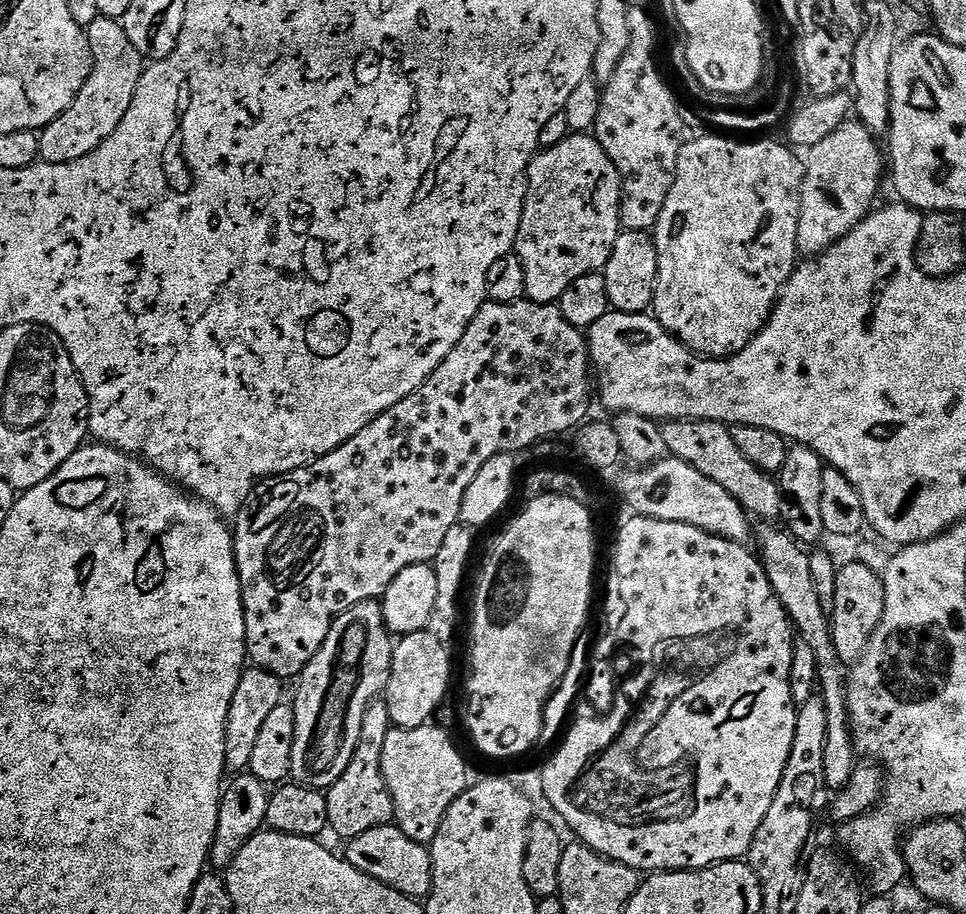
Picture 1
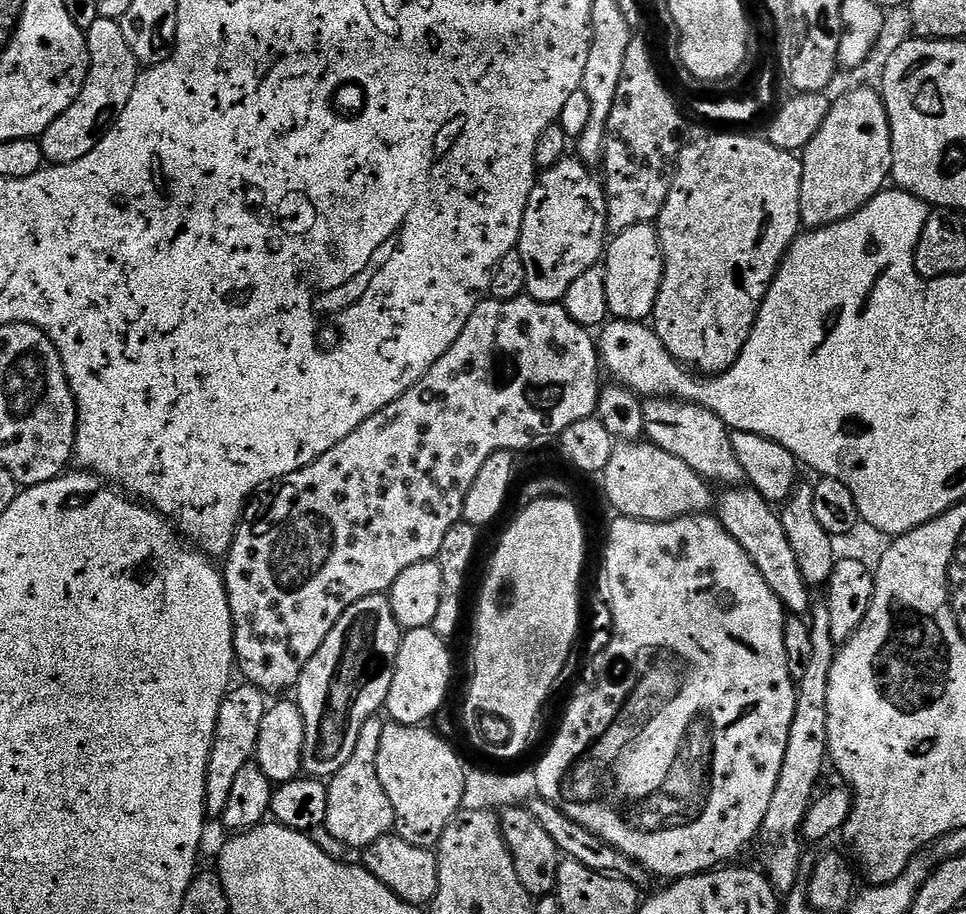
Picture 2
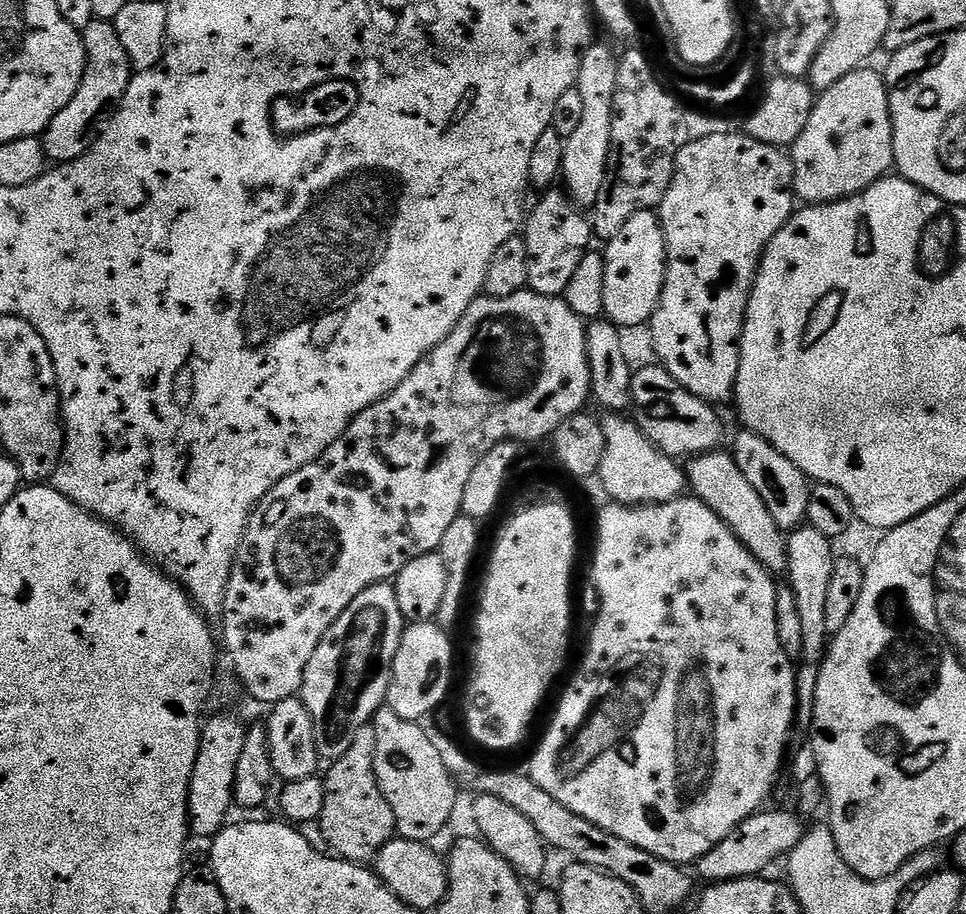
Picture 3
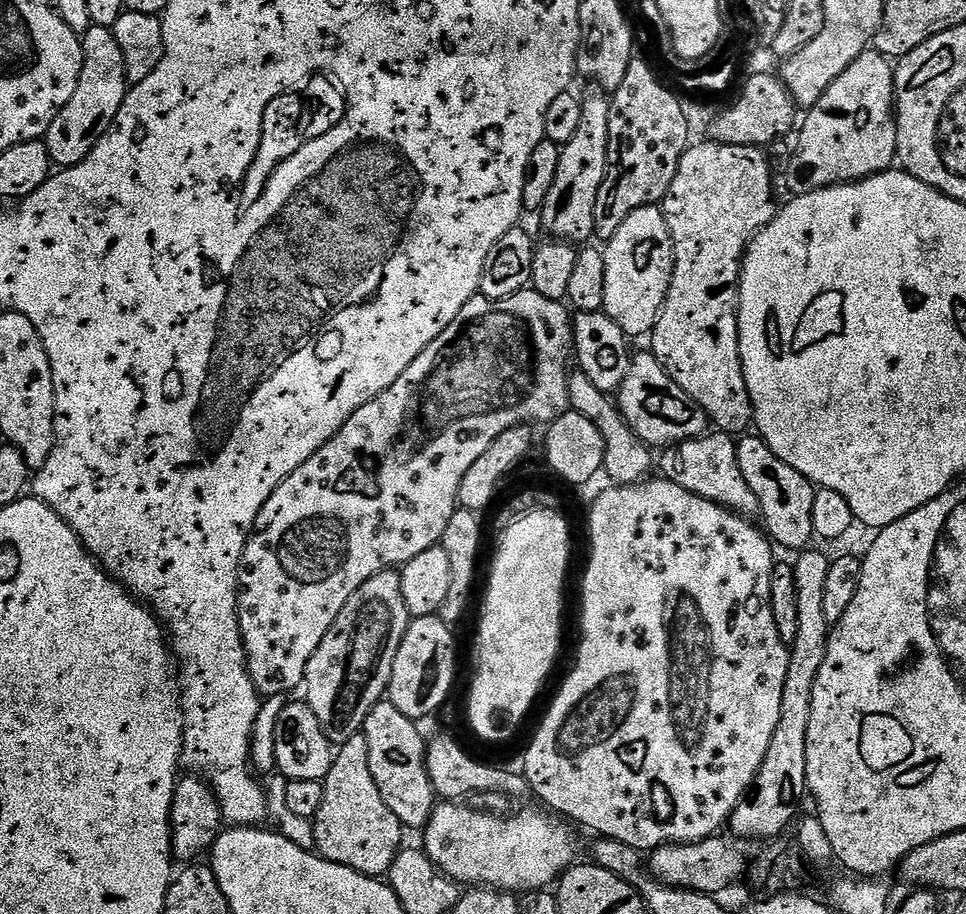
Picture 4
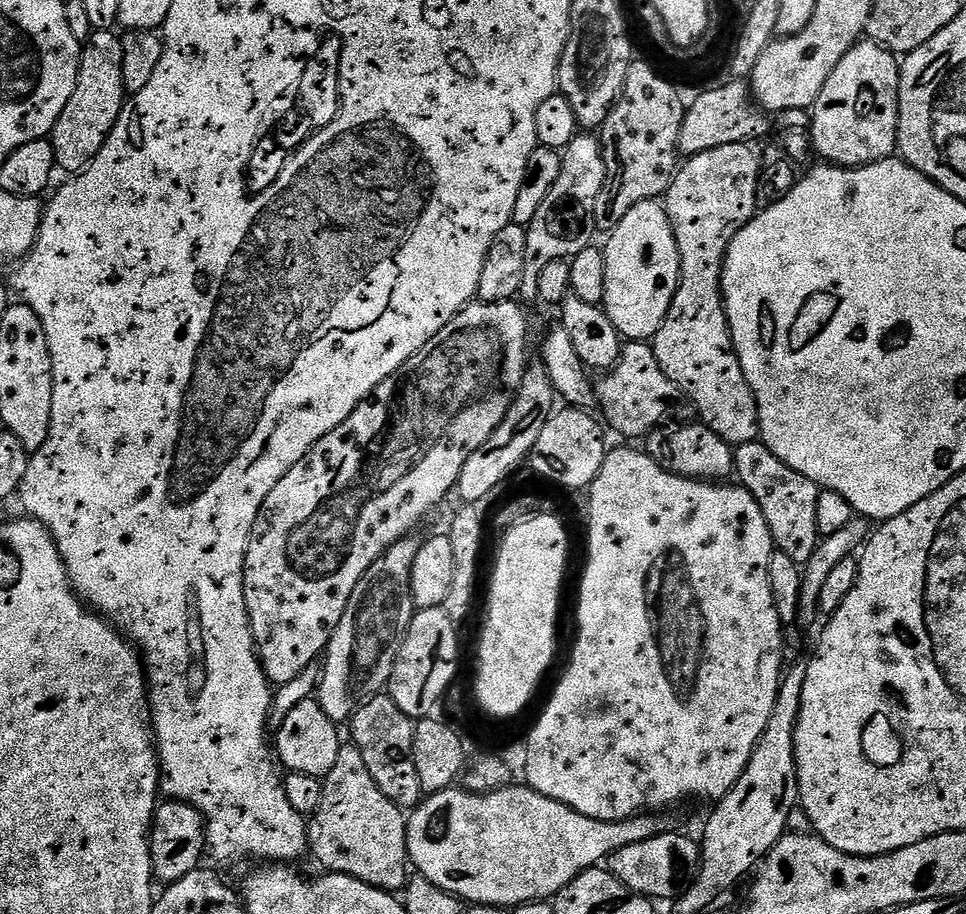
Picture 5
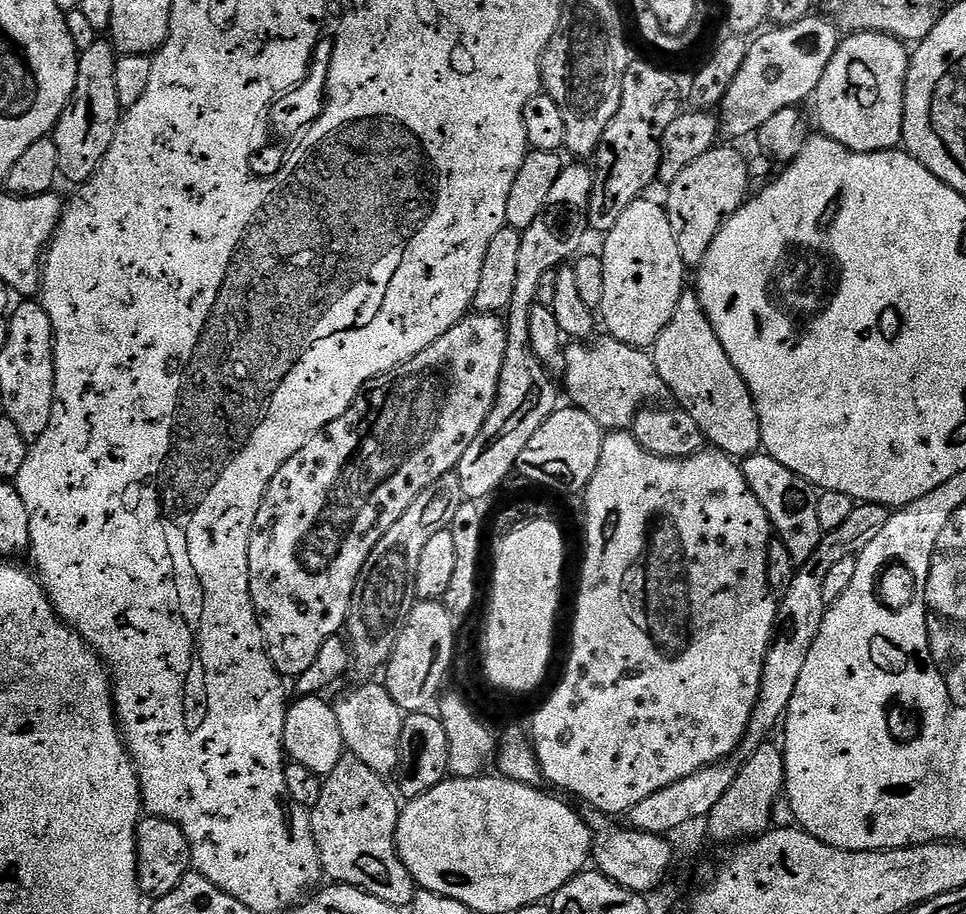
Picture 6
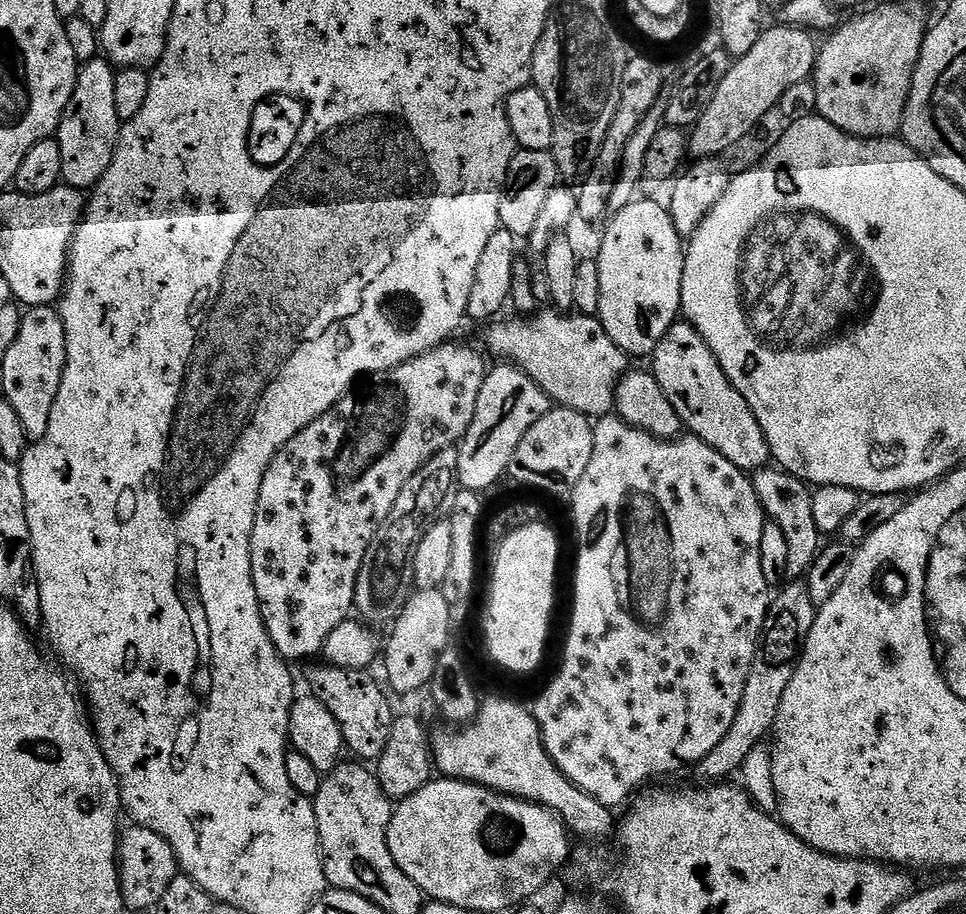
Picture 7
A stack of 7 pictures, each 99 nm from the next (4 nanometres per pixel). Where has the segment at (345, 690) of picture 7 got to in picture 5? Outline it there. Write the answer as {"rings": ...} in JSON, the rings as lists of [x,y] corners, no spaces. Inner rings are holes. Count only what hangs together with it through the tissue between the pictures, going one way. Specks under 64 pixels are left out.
{"rings":[[[381,694],[361,704],[352,715],[350,727],[351,743],[355,744],[358,750],[362,750],[362,758],[370,769],[374,782],[378,782],[378,790],[382,790],[386,798],[390,798],[404,810],[411,810],[421,803],[422,793],[412,757],[413,717],[398,710],[391,696]]]}

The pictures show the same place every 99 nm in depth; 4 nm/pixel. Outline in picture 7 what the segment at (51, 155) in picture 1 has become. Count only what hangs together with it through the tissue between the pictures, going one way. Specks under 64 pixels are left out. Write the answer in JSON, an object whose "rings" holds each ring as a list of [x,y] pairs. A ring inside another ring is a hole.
{"rings":[[[97,58],[87,61],[76,73],[76,89],[64,111],[64,119],[56,129],[55,139],[62,150],[61,181],[69,188],[91,190],[96,183],[110,170],[110,162],[114,158],[116,144],[120,141],[122,121],[118,118],[118,110],[114,110],[114,82],[117,69],[107,59]]]}

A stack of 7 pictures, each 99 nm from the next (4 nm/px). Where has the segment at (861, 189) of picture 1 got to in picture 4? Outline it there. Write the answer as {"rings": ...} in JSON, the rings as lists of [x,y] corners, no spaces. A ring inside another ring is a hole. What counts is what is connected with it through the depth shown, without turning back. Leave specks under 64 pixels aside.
{"rings":[[[869,50],[862,53],[854,62],[843,70],[842,74],[838,75],[836,81],[822,94],[816,105],[807,109],[805,118],[799,125],[798,133],[800,132],[800,141],[796,144],[796,153],[792,156],[792,161],[788,164],[788,188],[792,196],[805,196],[814,190],[822,190],[829,188],[835,184],[851,184],[853,180],[864,180],[867,176],[876,176],[879,172],[887,172],[897,163],[898,157],[896,154],[896,117],[894,115],[894,97],[896,94],[896,74],[894,64],[889,57],[880,55],[875,50]]]}

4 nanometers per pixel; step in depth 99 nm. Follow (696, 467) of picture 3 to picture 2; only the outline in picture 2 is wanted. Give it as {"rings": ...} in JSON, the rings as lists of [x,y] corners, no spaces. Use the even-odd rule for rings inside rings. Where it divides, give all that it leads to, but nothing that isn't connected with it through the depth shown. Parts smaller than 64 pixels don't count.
{"rings":[[[732,486],[721,491],[718,496],[718,519],[720,525],[729,532],[750,554],[750,562],[758,566],[762,578],[766,578],[766,586],[778,594],[778,598],[784,603],[785,609],[792,614],[804,614],[809,611],[810,589],[802,578],[802,570],[798,570],[798,562],[794,559],[794,549],[790,546],[790,538],[786,538],[786,530],[782,530],[782,522],[777,509],[762,498],[751,486]]]}

